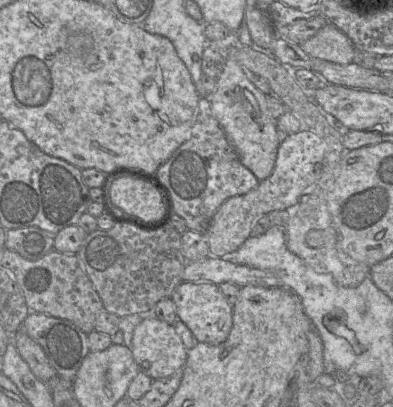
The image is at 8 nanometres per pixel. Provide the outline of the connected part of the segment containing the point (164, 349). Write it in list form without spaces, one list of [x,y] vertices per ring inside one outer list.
[[[151,315],[134,329],[131,352],[140,371],[156,380],[183,370],[188,350],[174,325]]]

